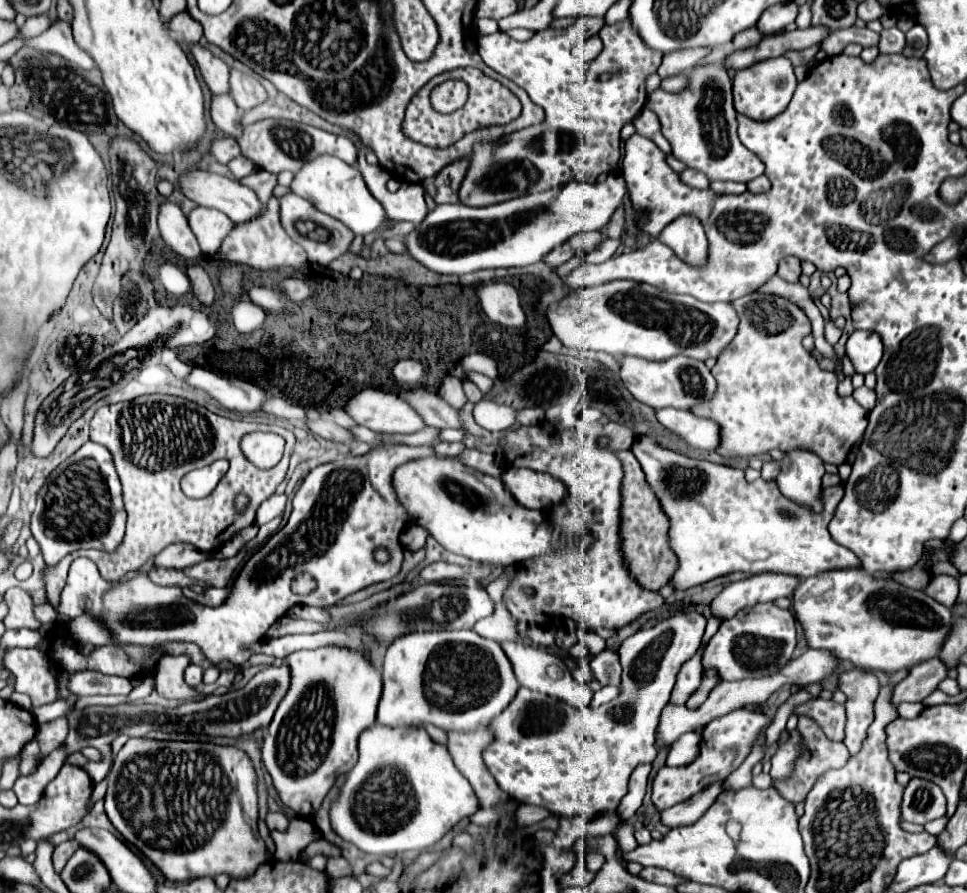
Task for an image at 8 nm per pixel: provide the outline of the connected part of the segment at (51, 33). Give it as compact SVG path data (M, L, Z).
M55 22L47 32L43 32L37 38L31 38L25 42L31 48L39 48L41 52L55 52L63 58L67 58L69 62L81 66L81 68L93 68L95 62L91 60L91 56L87 52L83 52L71 34L71 26L67 22Z

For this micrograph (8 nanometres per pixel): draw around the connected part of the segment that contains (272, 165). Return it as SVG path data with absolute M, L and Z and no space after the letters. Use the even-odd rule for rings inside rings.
M267 118L267 120L253 122L253 124L243 128L243 134L239 136L237 144L239 144L245 158L255 162L261 170L267 170L267 172L273 172L273 174L279 174L281 170L297 172L305 162L313 160L319 154L333 154L333 156L345 160L347 164L357 162L357 148L351 142L351 138L335 136L335 134L329 134L329 132L319 130L315 126L301 128L297 122L291 122L291 120L271 120L271 118Z

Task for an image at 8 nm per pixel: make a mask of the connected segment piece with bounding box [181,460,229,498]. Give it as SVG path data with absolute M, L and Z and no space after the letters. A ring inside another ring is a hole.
M217 460L201 470L193 470L181 480L181 488L189 498L203 498L217 486L217 482L225 476L227 468L227 460Z

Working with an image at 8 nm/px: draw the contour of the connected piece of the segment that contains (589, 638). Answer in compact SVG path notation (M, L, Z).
M585 632L581 638L587 642L591 654L599 654L599 652L605 650L605 640L603 640L599 634L595 634L595 632Z

